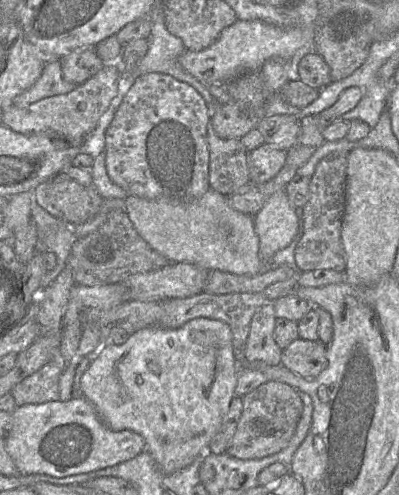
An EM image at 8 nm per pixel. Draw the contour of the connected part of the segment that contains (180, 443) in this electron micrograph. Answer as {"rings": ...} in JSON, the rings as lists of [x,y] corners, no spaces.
{"rings":[[[199,317],[176,329],[156,324],[139,329],[121,345],[104,343],[91,357],[90,365],[81,376],[80,386],[83,397],[92,404],[109,429],[127,429],[141,435],[145,440],[145,450],[164,473],[172,474],[208,452],[208,445],[218,432],[234,397],[238,364],[229,325]]]}

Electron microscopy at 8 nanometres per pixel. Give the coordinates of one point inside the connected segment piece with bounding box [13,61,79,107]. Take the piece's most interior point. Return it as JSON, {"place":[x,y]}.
{"place":[50,83]}

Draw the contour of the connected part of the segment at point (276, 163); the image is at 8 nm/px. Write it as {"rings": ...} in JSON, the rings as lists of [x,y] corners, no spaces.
{"rings":[[[269,144],[249,152],[249,184],[263,184],[271,180],[283,168],[286,162],[287,151],[278,149]]]}

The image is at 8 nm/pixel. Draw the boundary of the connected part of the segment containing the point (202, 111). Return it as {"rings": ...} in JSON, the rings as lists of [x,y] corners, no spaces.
{"rings":[[[160,72],[139,76],[124,95],[105,133],[105,165],[109,178],[127,195],[173,201],[200,198],[210,189],[207,144],[210,117],[210,108],[189,84]]]}

